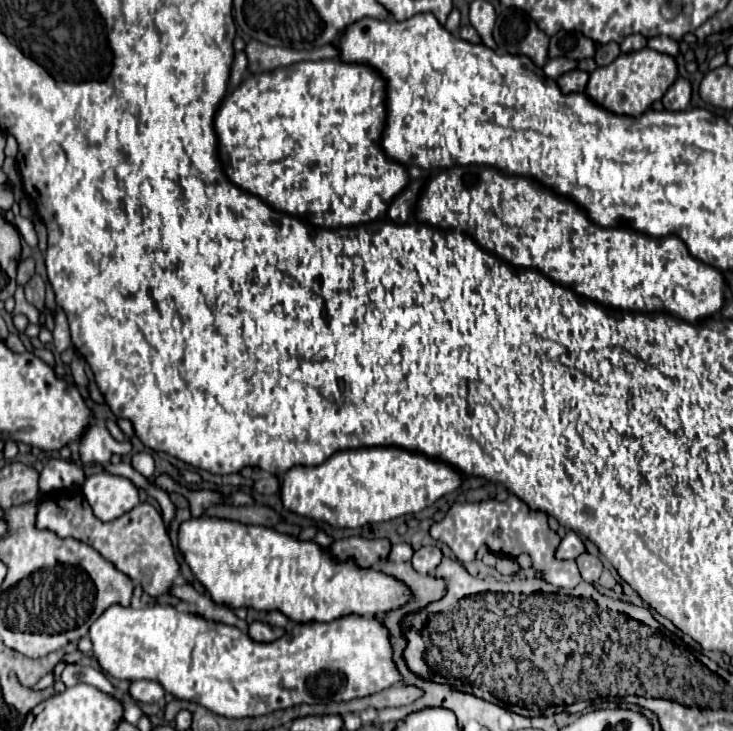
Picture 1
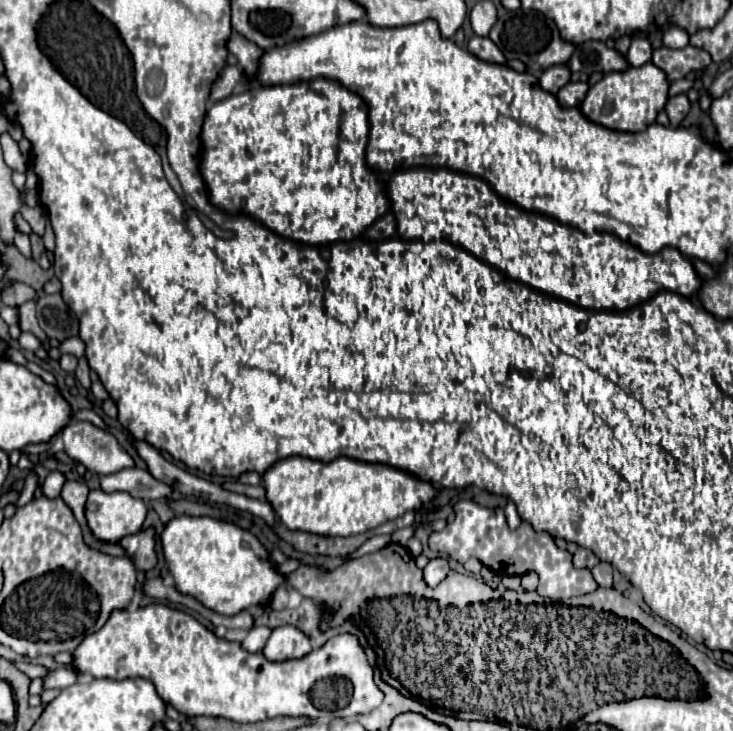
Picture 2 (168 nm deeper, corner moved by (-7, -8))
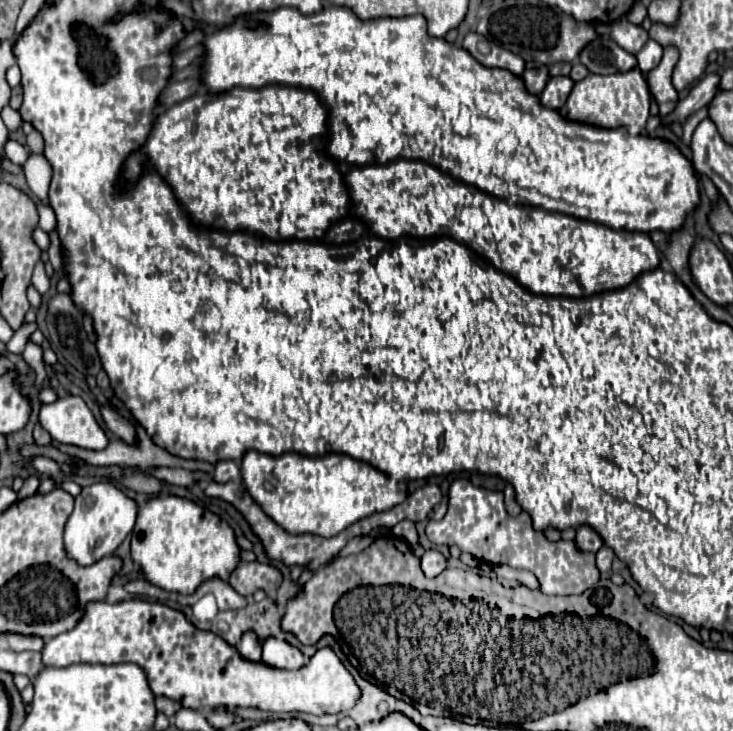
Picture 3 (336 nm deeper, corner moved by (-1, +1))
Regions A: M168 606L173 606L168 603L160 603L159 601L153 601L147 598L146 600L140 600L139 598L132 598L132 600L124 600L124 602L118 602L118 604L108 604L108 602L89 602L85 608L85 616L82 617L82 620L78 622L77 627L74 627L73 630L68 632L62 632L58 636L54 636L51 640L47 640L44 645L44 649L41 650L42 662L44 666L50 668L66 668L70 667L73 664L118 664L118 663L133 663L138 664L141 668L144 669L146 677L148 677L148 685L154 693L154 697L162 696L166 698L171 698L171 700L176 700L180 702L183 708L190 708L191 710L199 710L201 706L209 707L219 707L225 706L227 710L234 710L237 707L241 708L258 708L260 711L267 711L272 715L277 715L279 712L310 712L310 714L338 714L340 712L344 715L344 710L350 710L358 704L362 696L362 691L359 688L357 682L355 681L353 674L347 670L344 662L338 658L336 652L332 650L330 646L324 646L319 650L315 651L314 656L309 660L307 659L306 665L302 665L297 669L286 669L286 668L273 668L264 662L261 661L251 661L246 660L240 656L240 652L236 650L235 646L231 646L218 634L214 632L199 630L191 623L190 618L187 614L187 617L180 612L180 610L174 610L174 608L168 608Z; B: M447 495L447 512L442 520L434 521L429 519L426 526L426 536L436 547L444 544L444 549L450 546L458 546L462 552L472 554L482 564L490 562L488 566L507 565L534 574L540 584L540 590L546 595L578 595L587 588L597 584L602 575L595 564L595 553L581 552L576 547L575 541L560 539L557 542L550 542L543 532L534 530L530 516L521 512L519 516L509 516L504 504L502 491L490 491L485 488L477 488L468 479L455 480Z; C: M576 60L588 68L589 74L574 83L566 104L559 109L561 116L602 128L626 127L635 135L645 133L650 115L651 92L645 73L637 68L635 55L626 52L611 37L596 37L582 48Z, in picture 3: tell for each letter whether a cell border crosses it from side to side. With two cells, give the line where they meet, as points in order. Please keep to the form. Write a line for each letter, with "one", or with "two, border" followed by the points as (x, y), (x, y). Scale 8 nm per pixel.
A: one
B: one
C: two, border (636, 67), (606, 74), (589, 73)

